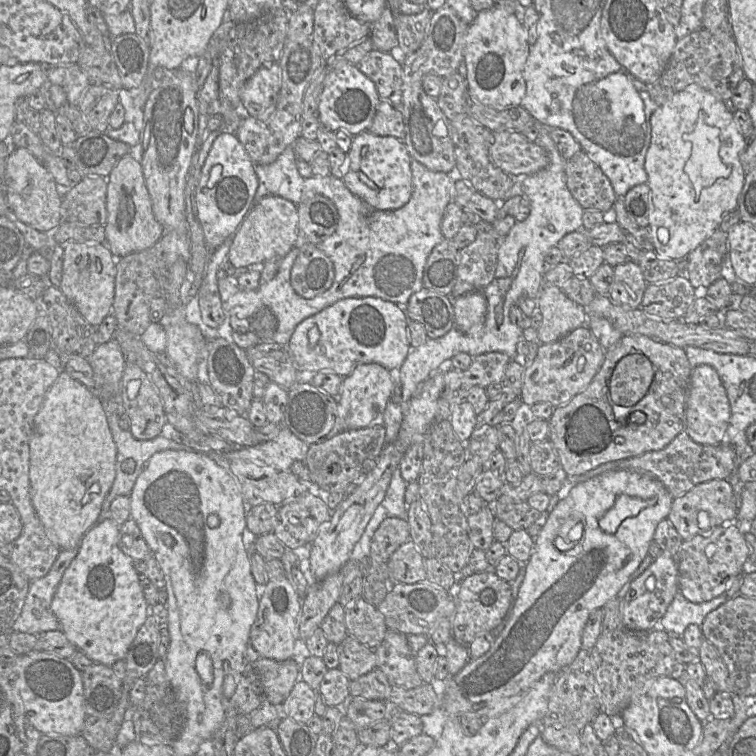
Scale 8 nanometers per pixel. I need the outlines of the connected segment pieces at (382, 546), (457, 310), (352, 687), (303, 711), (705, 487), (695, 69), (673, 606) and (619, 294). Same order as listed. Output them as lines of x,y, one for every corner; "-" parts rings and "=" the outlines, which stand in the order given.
386,517
374,532
370,543
370,560
387,564
391,555
410,540
410,527
407,520
=
474,291
453,300
455,326
467,334
479,332
487,314
487,300
482,292
=
380,669
362,675
349,682
350,698
386,701
392,691
392,685
=
300,680
282,703
284,713
297,723
306,724
315,715
316,692
=
714,479
674,498
667,519
682,539
688,540
696,535
709,536
716,527
734,522
737,513
738,503
732,485
727,479
=
700,28
677,39
663,73
656,82
647,85
650,97
659,107
691,84
699,85
725,102
730,101
734,90
744,78
741,54
732,33
=
678,591
659,621
658,627
669,635
682,637
688,625
696,624
701,627
705,617
727,600
726,595
722,594
710,601
693,603
=
632,260
613,267
614,280
608,296
623,308
639,308
648,285
639,265

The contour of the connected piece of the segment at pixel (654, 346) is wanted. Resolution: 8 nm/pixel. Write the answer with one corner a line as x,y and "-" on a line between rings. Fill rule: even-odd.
623,335
617,343
605,350
604,362
588,387
575,395
568,403
556,407
548,420
549,441
566,474
568,476
582,475
608,462
623,461
647,452
659,451
670,444
680,432
685,431
685,412
692,370
685,349
644,335
-
628,354
644,354
652,363
654,378
647,394
636,405
631,407
616,405
617,408
628,411
628,413
617,415
613,408
614,403
610,399
609,382
618,361

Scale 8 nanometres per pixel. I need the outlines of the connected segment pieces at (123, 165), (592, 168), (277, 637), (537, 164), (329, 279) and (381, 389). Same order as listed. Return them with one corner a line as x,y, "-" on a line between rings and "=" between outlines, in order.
130,154
123,156
107,178
107,222
104,226
107,246
114,256
123,257
153,246
164,234
155,219
143,175
143,167
=
583,151
566,161
566,184
577,202
585,209
608,211
617,195
608,177
=
287,577
268,581
259,599
257,618
250,631
250,642
262,658
285,661
293,657
295,642
299,639
301,597
295,593
=
511,130
493,132
489,157
496,167
510,175
532,175
549,163
541,146
=
305,244
299,249
290,274
294,291
311,299
328,290
334,281
334,266
317,245
=
377,363
360,364
346,377
343,378
340,395
336,398
338,412
344,420
345,430
354,430
383,423
383,413
392,398
394,382
390,370

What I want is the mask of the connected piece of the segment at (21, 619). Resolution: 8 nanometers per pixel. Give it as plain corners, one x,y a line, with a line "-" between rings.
78,548
61,549
49,572
30,581
22,611
13,625
14,631
29,634
61,630
51,603
65,570
76,557

